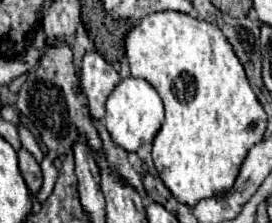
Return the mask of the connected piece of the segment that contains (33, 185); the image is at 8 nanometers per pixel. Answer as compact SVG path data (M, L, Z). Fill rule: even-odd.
M21 149L19 151L19 169L21 169L21 175L23 175L29 191L31 193L39 191L41 189L41 183L43 183L41 167L39 167L39 163L33 159L33 155L27 149Z

